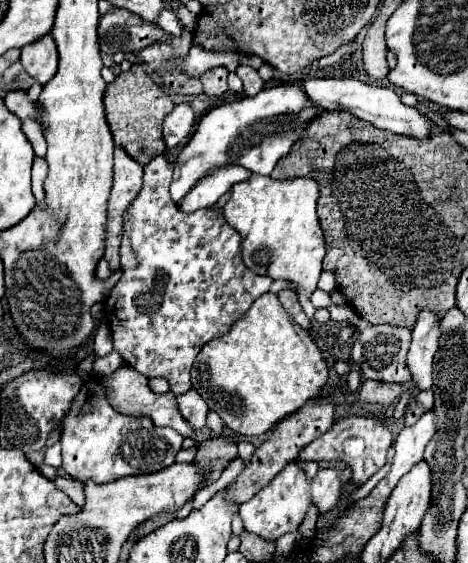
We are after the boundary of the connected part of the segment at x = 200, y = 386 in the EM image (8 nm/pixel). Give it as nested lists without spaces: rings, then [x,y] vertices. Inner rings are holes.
[[[268,292],[250,306],[244,318],[238,318],[236,324],[232,324],[228,334],[222,334],[220,338],[214,338],[212,342],[206,342],[200,348],[200,354],[196,356],[190,374],[192,374],[192,386],[206,400],[210,410],[214,410],[232,432],[244,436],[260,436],[266,430],[270,430],[276,422],[280,422],[282,418],[304,406],[310,398],[316,398],[320,394],[322,386],[328,380],[328,366],[324,362],[322,352],[310,338],[308,330],[300,328],[284,312],[276,294]]]

